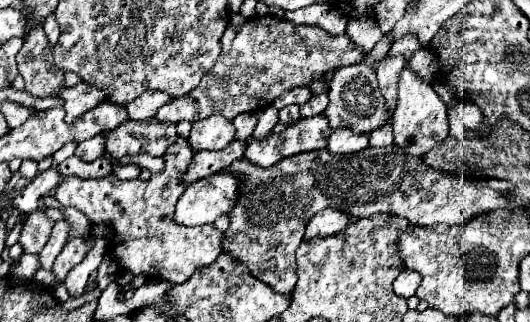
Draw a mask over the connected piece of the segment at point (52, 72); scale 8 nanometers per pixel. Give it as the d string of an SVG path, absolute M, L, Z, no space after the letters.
M42 26L30 32L30 38L24 40L24 46L18 52L16 60L18 72L26 82L24 90L32 96L52 96L64 84L64 72L54 64L52 48L46 40Z

